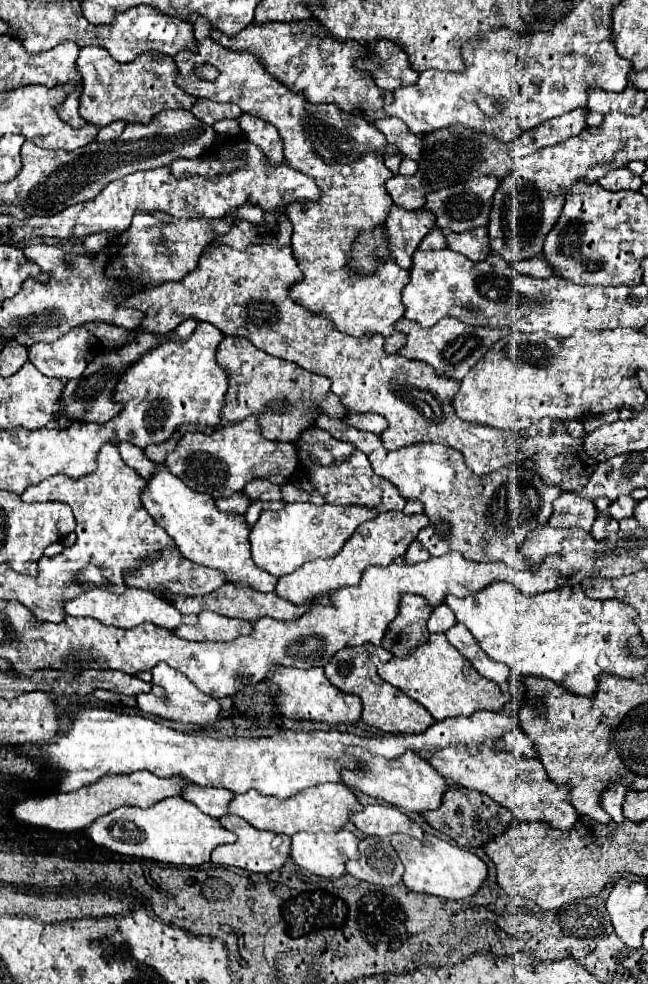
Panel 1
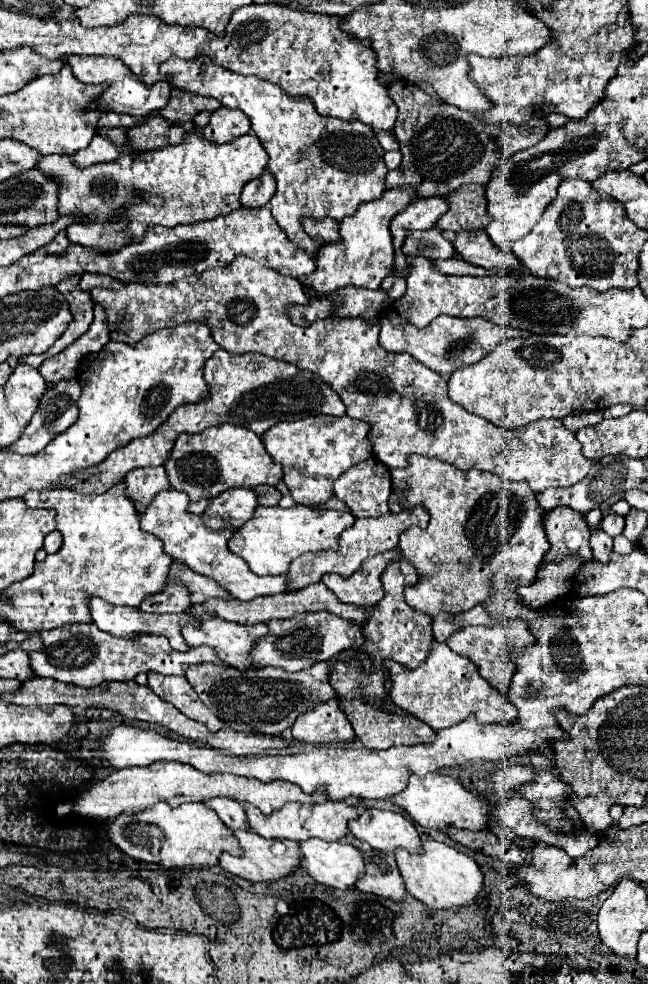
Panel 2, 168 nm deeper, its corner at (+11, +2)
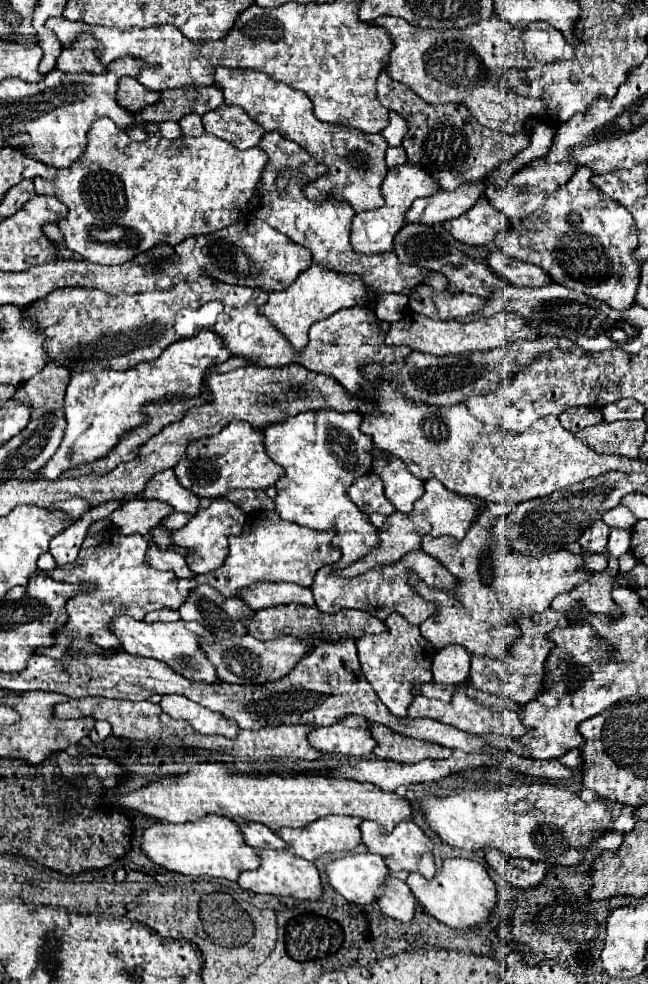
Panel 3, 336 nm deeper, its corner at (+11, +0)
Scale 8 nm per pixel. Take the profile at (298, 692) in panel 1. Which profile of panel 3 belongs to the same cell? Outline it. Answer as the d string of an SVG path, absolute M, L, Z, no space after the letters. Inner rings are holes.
M345 716L333 726L317 726L309 732L309 742L319 752L351 758L365 758L377 744L369 734L369 722L361 716Z

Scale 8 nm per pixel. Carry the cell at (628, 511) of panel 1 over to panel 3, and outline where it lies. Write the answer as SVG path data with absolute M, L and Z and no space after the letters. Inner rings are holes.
M619 528L611 530L607 550L615 558L619 558L623 552L629 552L629 530L619 530Z

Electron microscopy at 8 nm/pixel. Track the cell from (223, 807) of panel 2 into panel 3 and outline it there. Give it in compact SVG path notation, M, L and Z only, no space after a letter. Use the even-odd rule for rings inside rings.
M249 822L245 826L239 824L239 830L241 830L245 842L249 842L249 846L253 846L253 848L287 848L285 842L281 842L277 838L277 834L271 832L263 824L255 824L255 822Z

